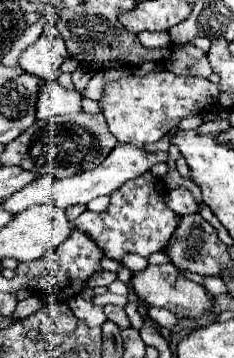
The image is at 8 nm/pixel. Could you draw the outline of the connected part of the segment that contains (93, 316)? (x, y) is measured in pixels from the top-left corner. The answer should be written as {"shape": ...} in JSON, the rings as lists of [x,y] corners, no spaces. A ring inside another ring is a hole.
{"shape":[[[76,296],[74,300],[68,300],[66,304],[72,308],[72,312],[78,316],[78,320],[86,322],[88,326],[102,326],[104,320],[106,320],[106,314],[104,314],[104,308],[102,306],[96,306],[92,302],[86,302],[80,296]]]}

